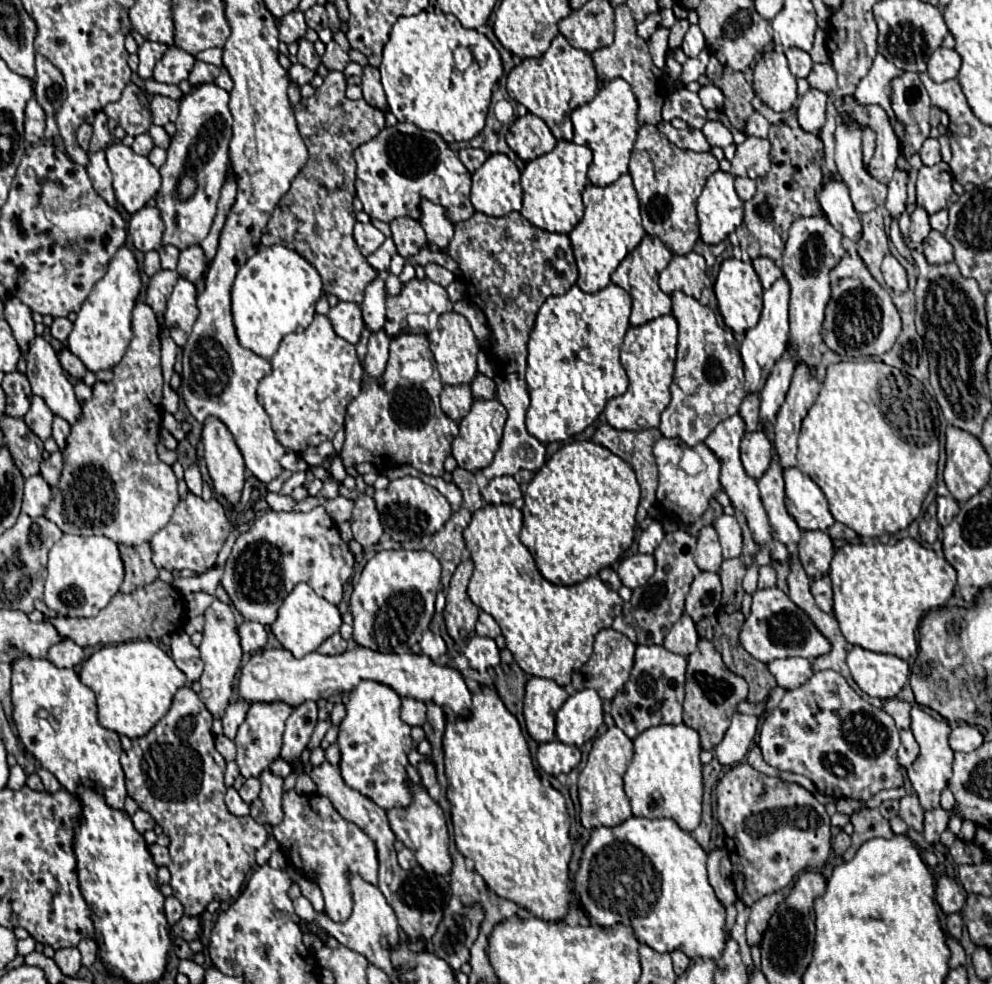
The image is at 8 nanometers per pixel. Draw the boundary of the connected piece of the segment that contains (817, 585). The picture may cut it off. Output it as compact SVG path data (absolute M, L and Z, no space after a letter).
M828 576L812 582L812 596L814 596L820 610L826 610L828 614L832 612L832 586L830 586Z

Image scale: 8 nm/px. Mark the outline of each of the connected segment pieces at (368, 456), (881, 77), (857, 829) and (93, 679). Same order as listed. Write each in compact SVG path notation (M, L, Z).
M402 334L390 342L390 358L386 370L376 380L366 380L360 394L348 406L344 422L344 448L342 464L358 466L370 462L374 466L412 466L426 476L442 476L444 460L452 454L452 442L458 436L458 426L442 412L440 392L442 382L438 372L426 380L406 380L402 366L418 358L432 358L428 338L424 334Z
M878 54L872 62L870 72L856 86L854 98L860 108L874 106L874 104L882 106L882 110L886 110L886 114L890 118L890 126L894 126L896 138L900 142L904 142L906 126L902 126L902 122L898 122L898 118L894 118L894 110L890 110L890 78L894 78L894 74L902 74L902 70L896 68L892 62L886 62L886 58L882 58L882 54Z
M858 810L852 814L852 824L854 824L854 834L852 834L852 846L846 850L842 856L844 860L852 860L856 850L870 840L872 836L890 836L890 824L888 820L878 812L878 810Z
M142 640L118 644L118 646L104 646L104 648L96 650L88 660L84 660L80 664L78 676L96 694L98 722L108 730L114 730L118 734L128 736L130 740L144 736L168 712L176 690L186 684L184 672L180 672L176 668L174 660L162 648L152 644L152 642L142 642Z

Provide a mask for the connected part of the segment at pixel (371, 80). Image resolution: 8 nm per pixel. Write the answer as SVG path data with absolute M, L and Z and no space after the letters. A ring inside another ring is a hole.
M366 66L364 68L364 76L362 76L362 92L364 92L364 100L382 110L382 112L388 112L388 106L386 106L386 96L384 96L384 90L382 90L382 84L380 84L380 72L378 68L374 66Z

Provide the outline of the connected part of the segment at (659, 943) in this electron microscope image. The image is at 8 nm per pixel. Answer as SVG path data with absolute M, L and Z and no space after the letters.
M632 816L612 828L594 828L582 850L578 872L574 874L574 894L592 924L604 928L614 924L630 926L636 938L656 952L682 950L688 958L718 960L728 938L724 932L724 906L718 902L712 886L708 884L706 852L686 830L668 818L650 820Z

